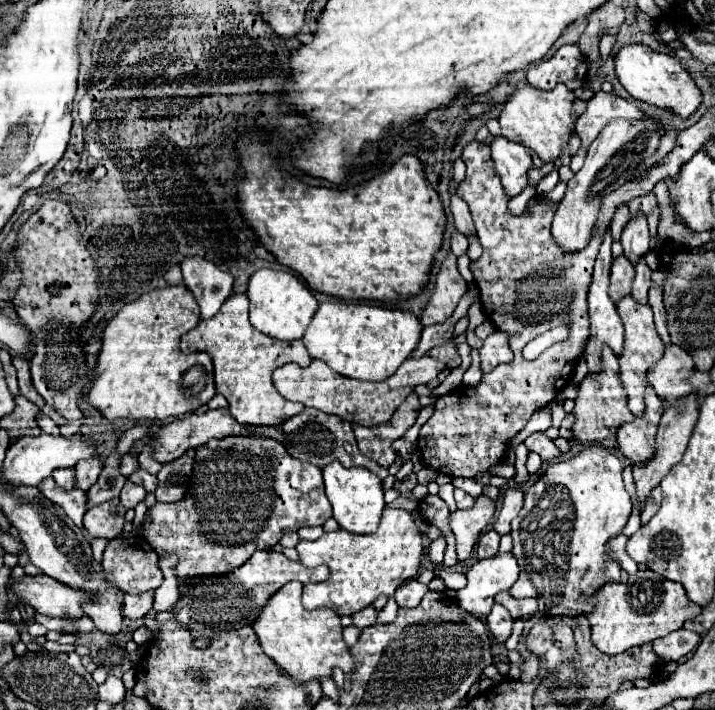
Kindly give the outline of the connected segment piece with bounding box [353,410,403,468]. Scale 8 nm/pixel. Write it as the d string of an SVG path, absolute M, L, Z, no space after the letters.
M397 410L393 412L389 422L369 428L353 424L353 432L363 456L375 460L385 468L389 468L395 462L395 450L391 448L391 442L403 436L401 430L397 432Z

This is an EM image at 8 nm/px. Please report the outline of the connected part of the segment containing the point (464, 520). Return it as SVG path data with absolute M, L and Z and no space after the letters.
M479 496L471 510L451 514L449 522L451 522L451 530L457 540L457 558L459 560L469 558L473 544L477 542L479 534L491 524L495 511L496 505L491 498Z

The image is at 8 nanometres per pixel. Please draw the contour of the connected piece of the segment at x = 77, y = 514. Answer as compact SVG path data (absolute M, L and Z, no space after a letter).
M53 478L43 480L41 484L39 484L39 490L41 490L41 494L45 494L45 498L51 498L51 500L55 500L57 504L61 504L61 506L65 508L67 516L73 518L75 525L81 528L84 537L91 544L94 538L82 526L87 492L85 492L85 490L79 490L79 488L73 488L73 490L69 490L69 492L65 492L63 488L55 486Z

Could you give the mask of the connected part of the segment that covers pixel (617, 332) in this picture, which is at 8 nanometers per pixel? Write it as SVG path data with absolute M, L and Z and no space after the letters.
M605 230L603 236L603 244L599 248L597 260L595 260L595 270L593 270L593 280L589 286L589 296L587 296L587 304L589 304L589 320L591 320L591 340L587 342L585 348L585 360L589 370L597 370L597 358L601 356L601 348L607 344L615 354L621 352L621 340L623 340L623 324L621 318L615 310L613 300L609 298L607 290L609 290L609 266L611 266L611 230Z

